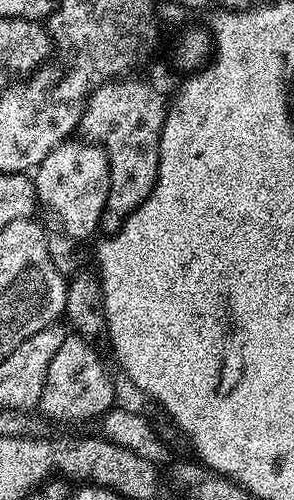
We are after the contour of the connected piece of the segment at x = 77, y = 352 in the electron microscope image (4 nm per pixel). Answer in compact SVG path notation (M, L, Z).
M71 332L61 344L57 356L53 356L38 405L38 409L44 410L53 421L94 423L116 405L115 386L111 383L111 374L107 371L102 356L95 350L98 349L92 343Z

